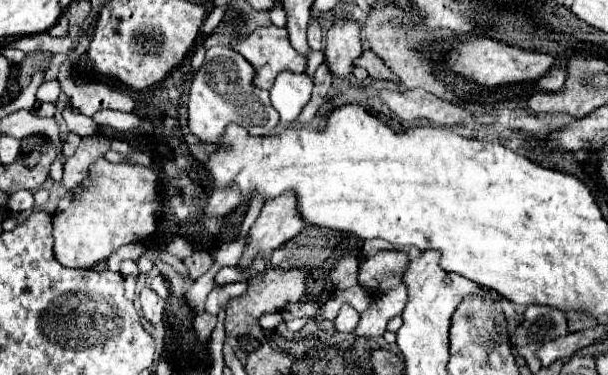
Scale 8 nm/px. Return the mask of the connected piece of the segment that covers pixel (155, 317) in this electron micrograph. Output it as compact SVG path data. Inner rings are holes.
M145 286L145 288L141 290L139 300L141 300L141 310L143 310L145 318L147 318L151 324L159 322L161 316L163 316L165 300L159 298L159 294L157 294L153 288L149 288L149 286Z

